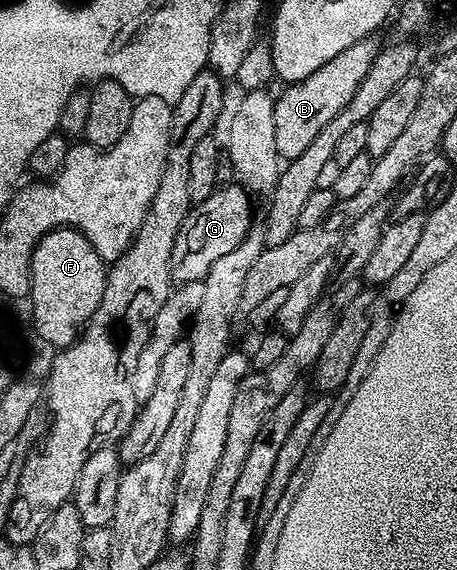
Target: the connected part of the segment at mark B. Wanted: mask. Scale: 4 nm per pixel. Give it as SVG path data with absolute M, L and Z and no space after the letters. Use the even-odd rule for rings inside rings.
M374 36L363 37L353 47L347 47L341 51L341 55L335 55L325 63L325 67L317 67L313 75L309 75L303 81L288 84L283 94L275 97L275 126L277 127L277 151L280 158L290 159L301 155L313 139L317 139L317 131L353 99L353 93L357 87L361 87L361 81L365 75L369 75L369 67L373 67L373 59L377 59L381 45L375 42Z

